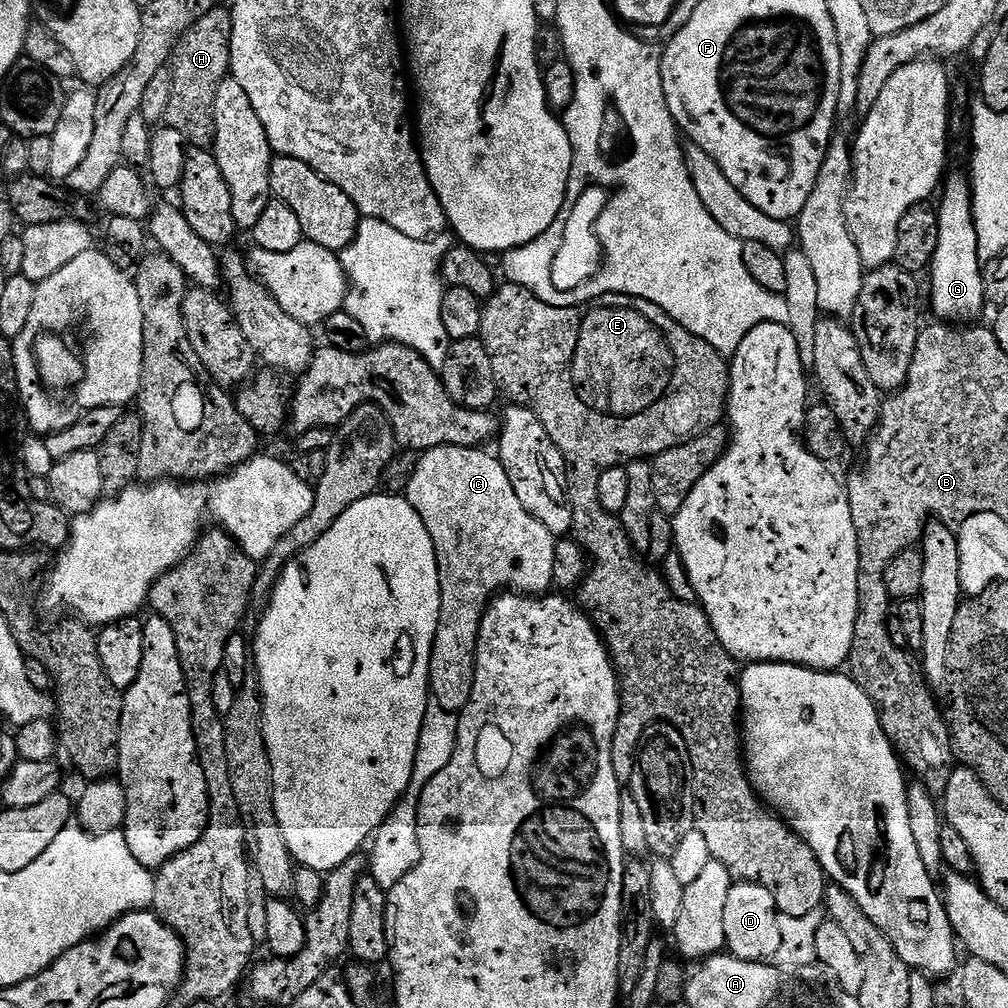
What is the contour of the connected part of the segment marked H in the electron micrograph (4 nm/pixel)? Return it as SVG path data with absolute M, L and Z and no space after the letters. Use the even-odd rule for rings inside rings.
M227 7L208 12L190 26L172 53L172 93L163 123L178 130L189 145L208 148L212 139L212 107L218 86L229 75L232 66L232 14Z

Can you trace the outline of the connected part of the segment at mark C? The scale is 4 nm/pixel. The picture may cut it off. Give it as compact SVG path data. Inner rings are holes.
M444 444L441 448L427 449L416 461L406 499L422 518L426 530L430 530L440 571L440 625L430 658L430 692L435 704L442 706L442 710L459 714L472 695L476 647L484 611L494 597L505 590L511 589L513 593L525 596L538 596L553 587L557 537L546 530L538 518L531 516L522 502L518 502L518 494L514 494L514 486L506 470L493 453L491 456L484 448L459 448Z

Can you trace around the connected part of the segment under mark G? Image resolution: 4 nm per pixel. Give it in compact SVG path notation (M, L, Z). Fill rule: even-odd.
M949 175L943 181L939 193L940 204L936 208L938 218L938 246L934 250L934 258L930 265L932 272L932 312L937 321L947 322L953 326L968 326L983 314L986 309L984 299L984 273L982 261L978 254L978 232L974 226L974 210L972 209L972 181L967 175Z

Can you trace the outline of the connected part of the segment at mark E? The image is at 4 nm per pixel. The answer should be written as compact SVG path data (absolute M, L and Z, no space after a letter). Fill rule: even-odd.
M504 282L497 287L496 291L488 297L484 304L482 314L482 326L480 327L479 339L484 341L486 350L490 354L490 366L494 366L496 383L509 396L511 403L516 406L531 408L532 413L539 418L542 426L546 426L546 434L558 446L558 450L564 456L566 465L566 487L571 496L572 522L574 525L575 539L580 541L585 552L591 560L588 575L578 589L578 604L583 611L587 612L588 619L592 621L597 632L604 638L608 645L608 654L612 657L612 664L616 667L620 681L620 717L618 726L614 730L614 746L612 747L612 761L614 762L614 778L618 778L621 786L631 785L632 774L638 768L638 749L644 738L644 731L649 724L663 722L674 725L686 738L688 743L688 758L692 761L692 786L694 789L694 800L698 805L696 808L696 828L706 838L706 846L710 846L712 859L722 862L726 870L731 874L733 881L745 884L757 884L770 894L776 903L777 913L786 916L805 916L817 911L826 900L826 877L824 867L818 862L814 850L797 836L775 812L769 810L764 801L757 796L748 781L748 774L742 759L742 705L740 703L740 682L738 679L738 664L733 660L732 655L718 642L718 638L712 629L712 623L704 613L699 603L679 600L668 588L663 575L656 572L655 567L649 566L641 557L637 556L635 548L632 547L632 540L628 537L628 531L620 522L619 516L612 516L598 502L598 478L608 468L619 468L634 460L655 458L661 456L666 450L678 447L686 440L693 440L695 436L701 436L703 432L717 427L725 419L728 406L728 366L729 361L716 352L712 346L702 338L690 334L674 318L670 318L661 308L650 302L640 300L637 296L597 296L586 304L578 304L574 308L555 308L532 295L530 290L511 282Z

